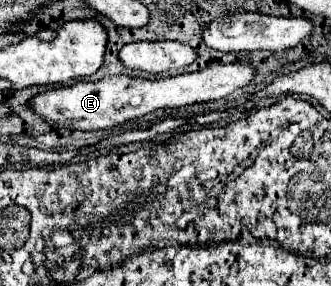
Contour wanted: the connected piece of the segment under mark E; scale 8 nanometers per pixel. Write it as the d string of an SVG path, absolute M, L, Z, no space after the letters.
M210 64L200 72L184 72L168 78L132 78L126 74L104 76L96 82L76 82L72 86L54 88L32 98L34 112L58 126L74 130L102 130L122 124L126 120L142 118L156 108L176 108L196 102L208 102L228 96L230 92L246 86L252 80L254 70L248 64Z

